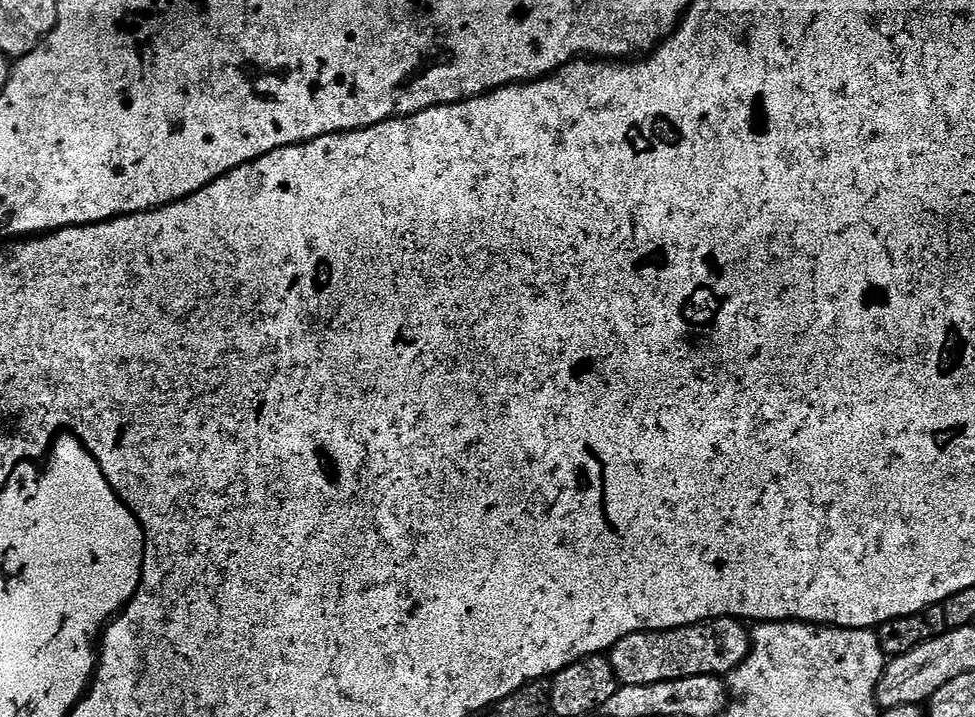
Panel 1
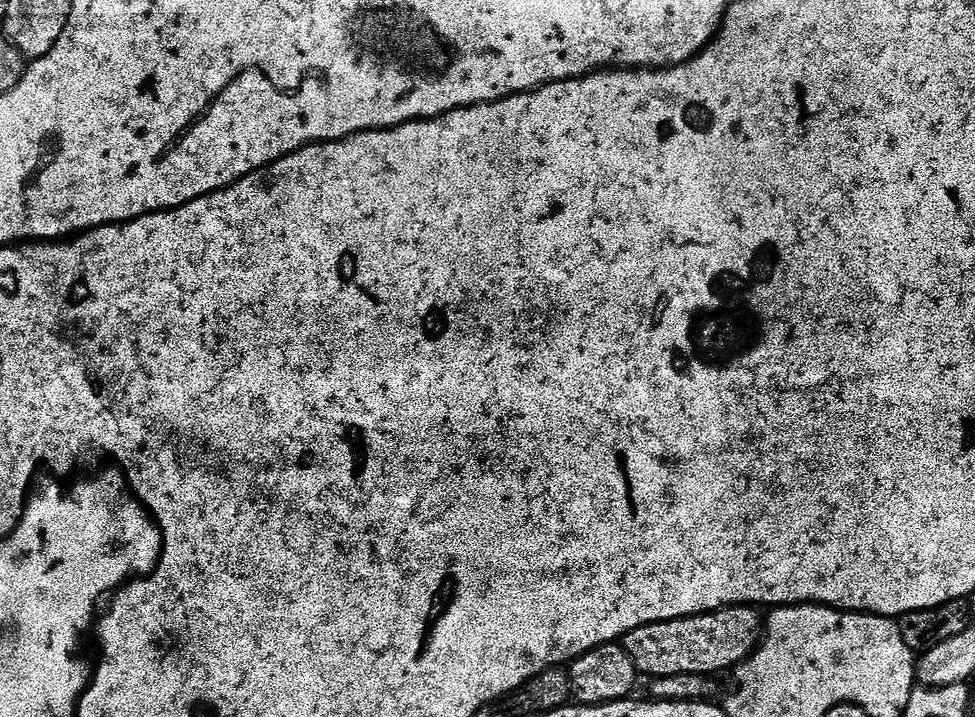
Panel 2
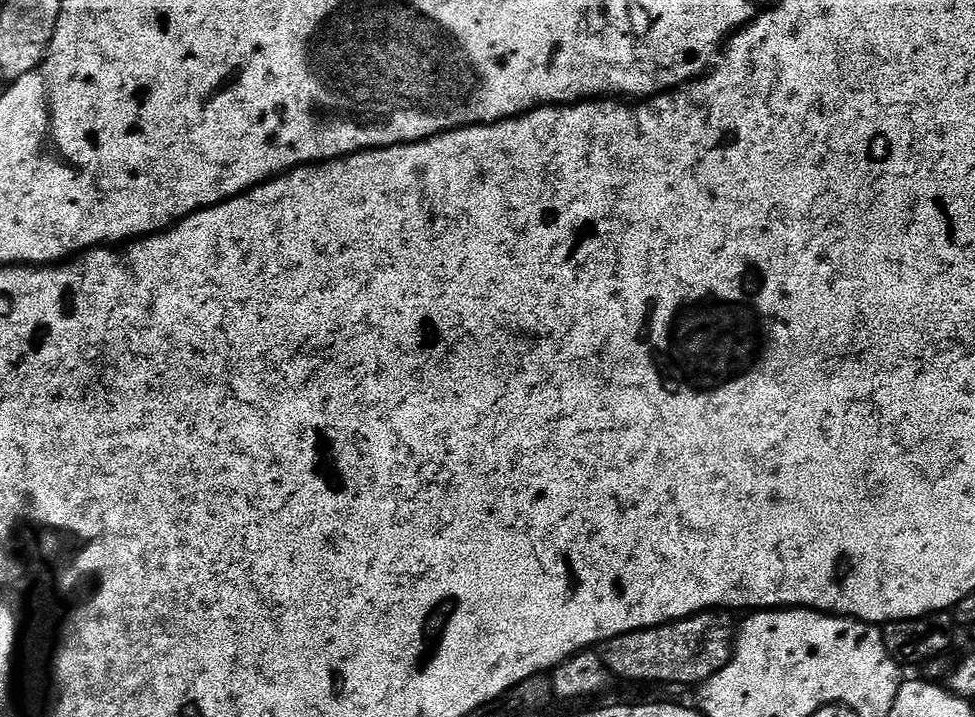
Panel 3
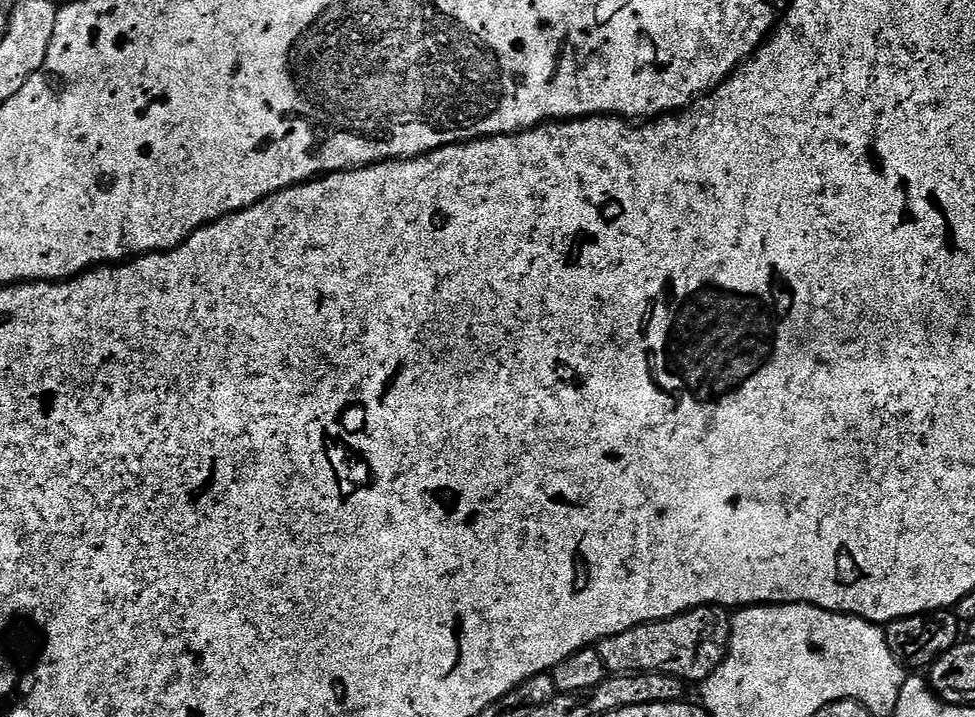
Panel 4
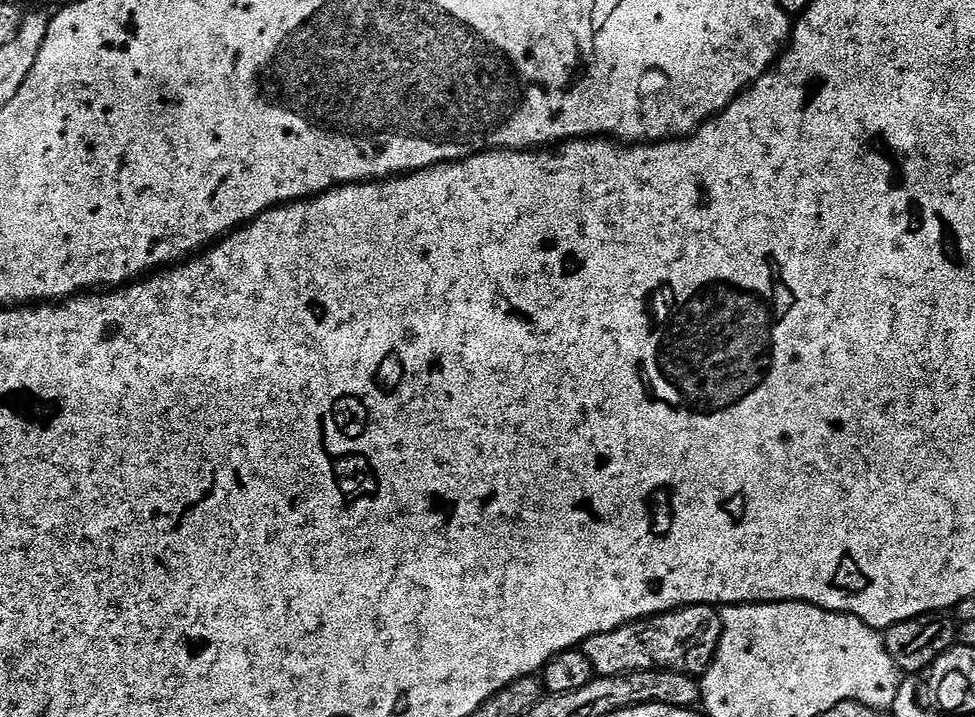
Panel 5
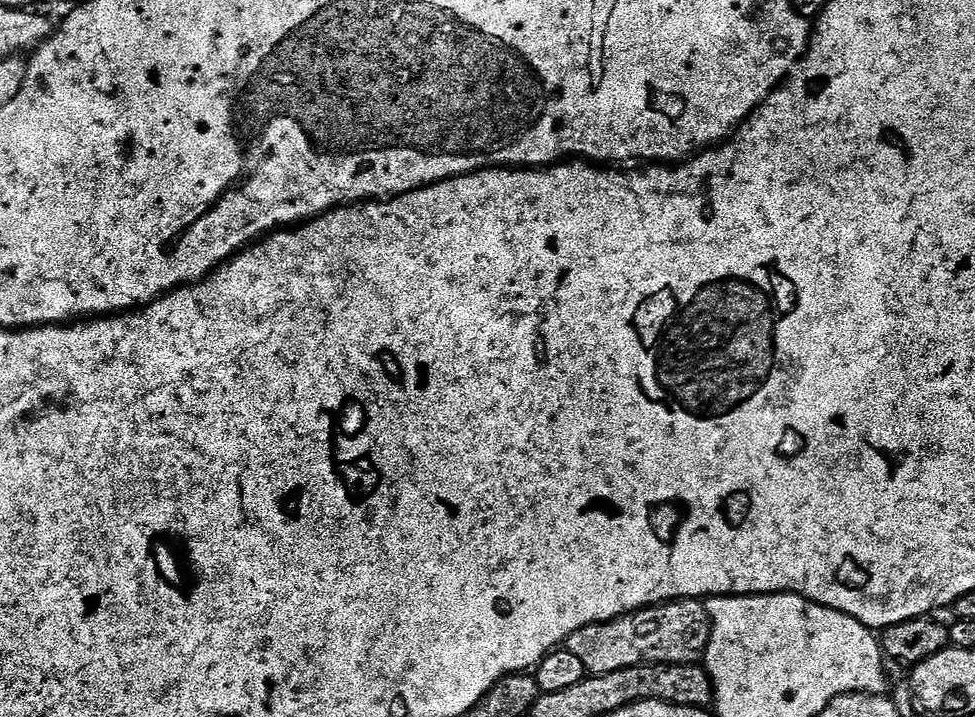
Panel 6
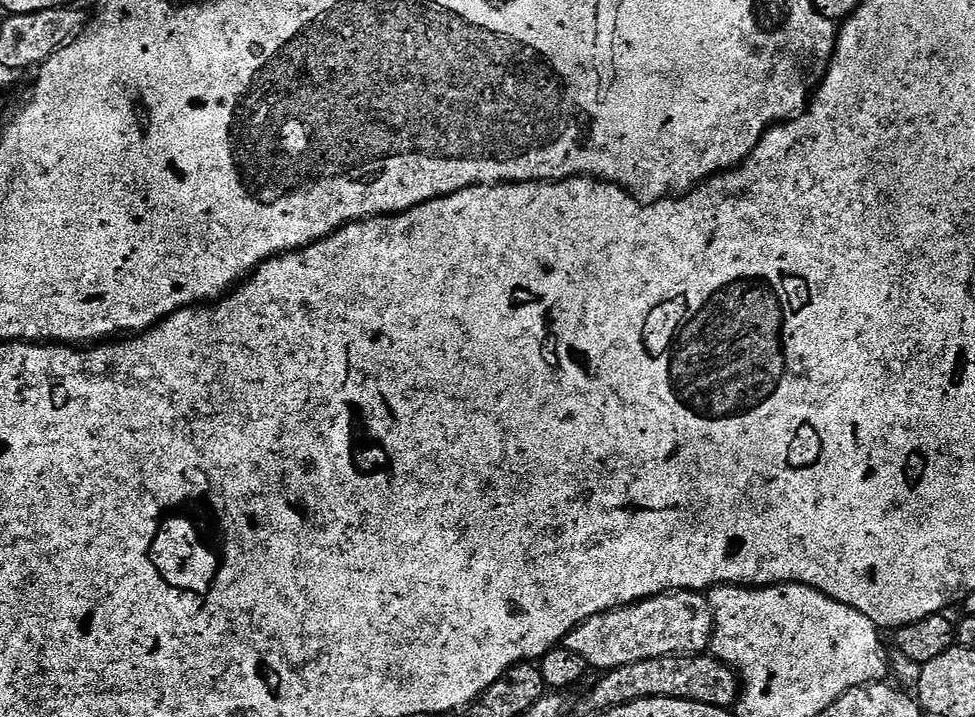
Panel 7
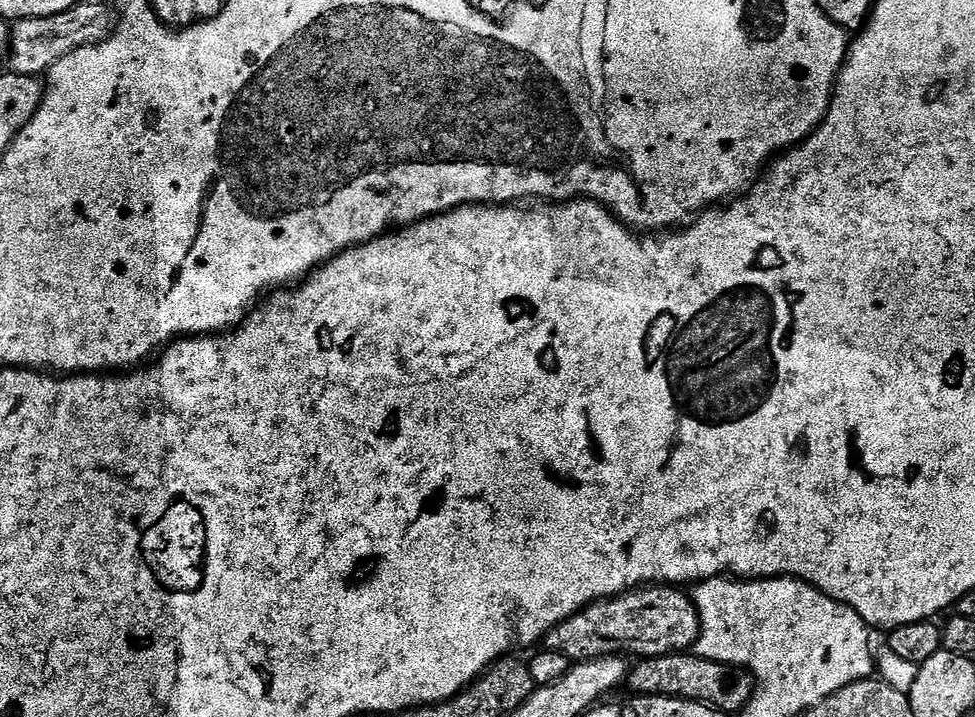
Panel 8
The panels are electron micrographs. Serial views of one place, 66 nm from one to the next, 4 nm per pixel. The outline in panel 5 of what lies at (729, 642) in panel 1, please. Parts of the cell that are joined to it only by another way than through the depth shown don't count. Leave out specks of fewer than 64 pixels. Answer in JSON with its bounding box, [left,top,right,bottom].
[582,604,720,677]

